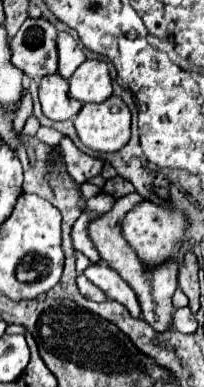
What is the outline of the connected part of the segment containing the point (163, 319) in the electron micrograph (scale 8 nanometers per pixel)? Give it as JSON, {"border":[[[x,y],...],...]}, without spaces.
{"border":[[[132,192],[128,196],[122,196],[116,200],[114,208],[98,218],[92,218],[88,222],[88,236],[94,244],[94,248],[98,250],[100,258],[110,266],[114,268],[128,284],[130,288],[136,292],[138,296],[138,302],[142,306],[142,318],[148,320],[148,324],[152,324],[158,332],[166,330],[170,326],[170,320],[172,320],[172,312],[174,312],[174,306],[172,306],[172,294],[174,290],[178,288],[178,264],[176,260],[170,260],[168,264],[164,266],[158,266],[154,270],[144,270],[144,266],[140,264],[140,258],[134,254],[134,250],[126,244],[126,240],[122,238],[120,234],[120,226],[122,226],[122,220],[124,220],[124,214],[128,210],[132,210],[138,202],[142,200],[142,196],[138,192]]]}

